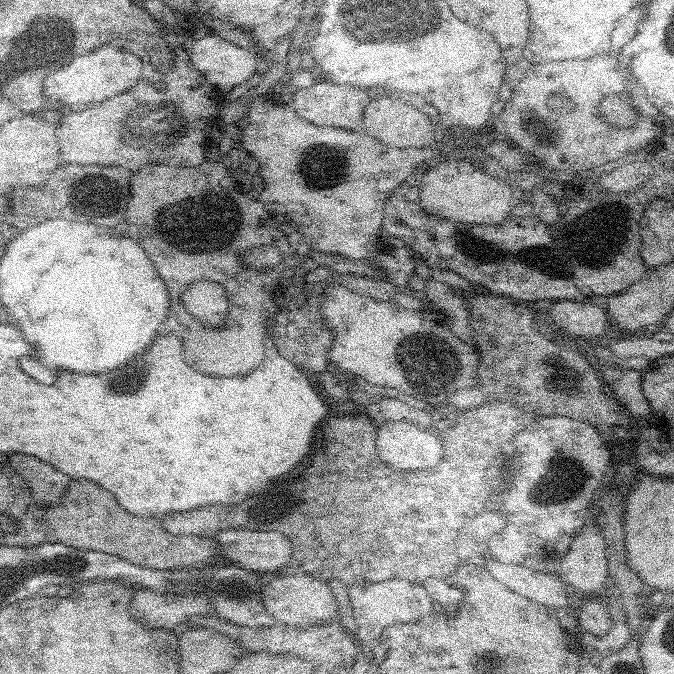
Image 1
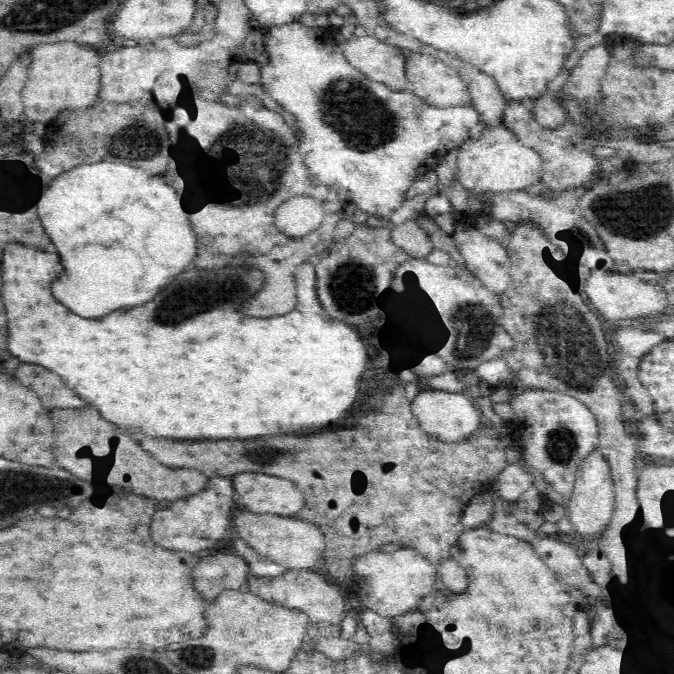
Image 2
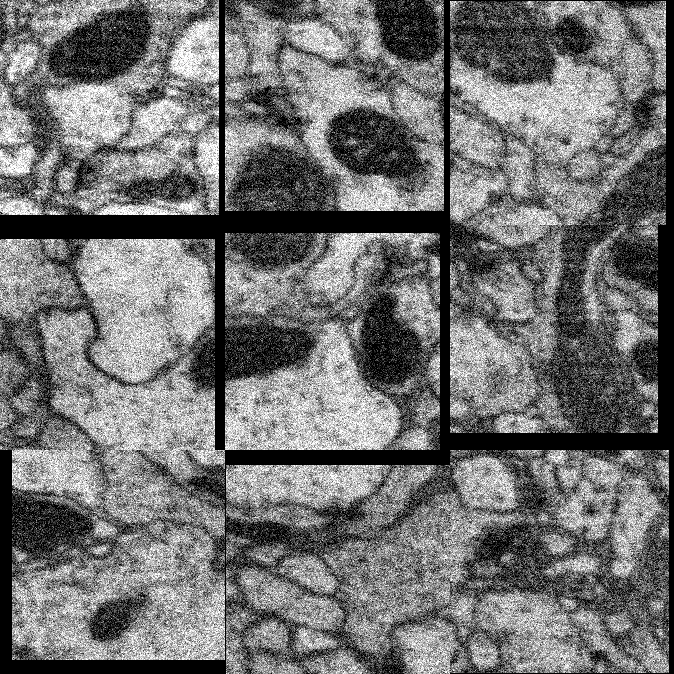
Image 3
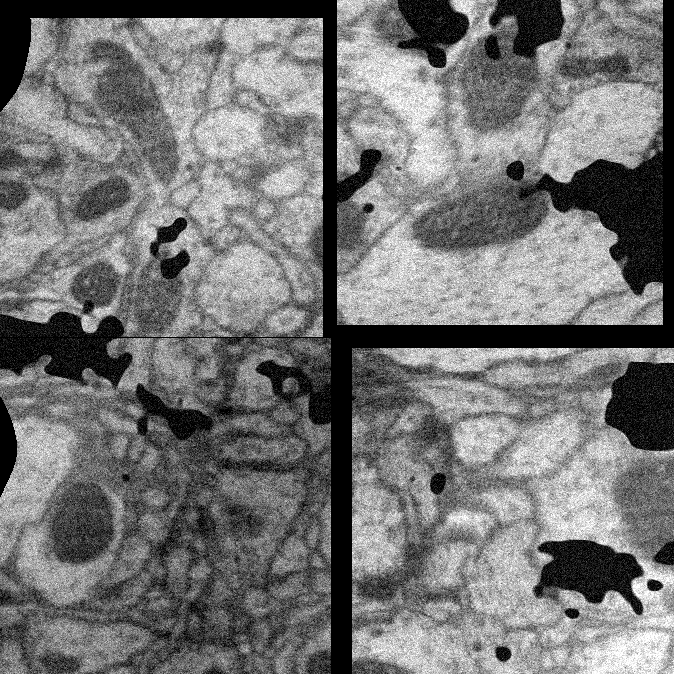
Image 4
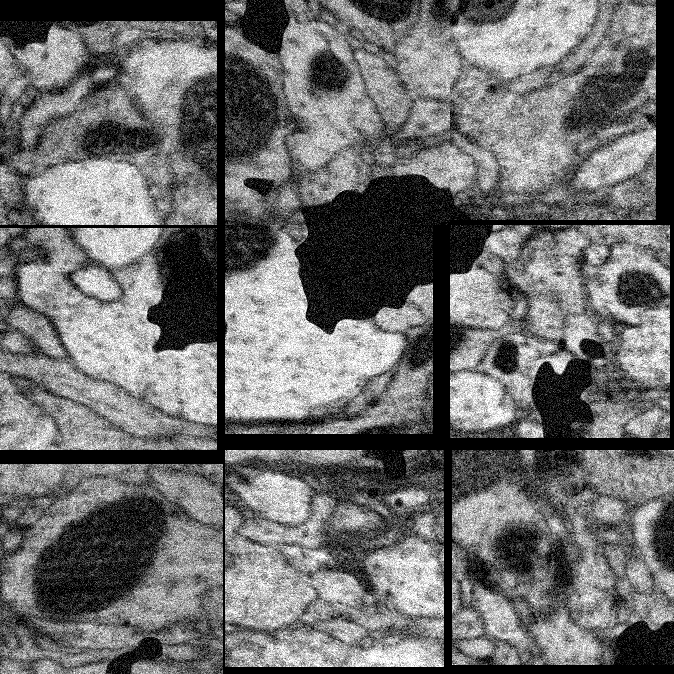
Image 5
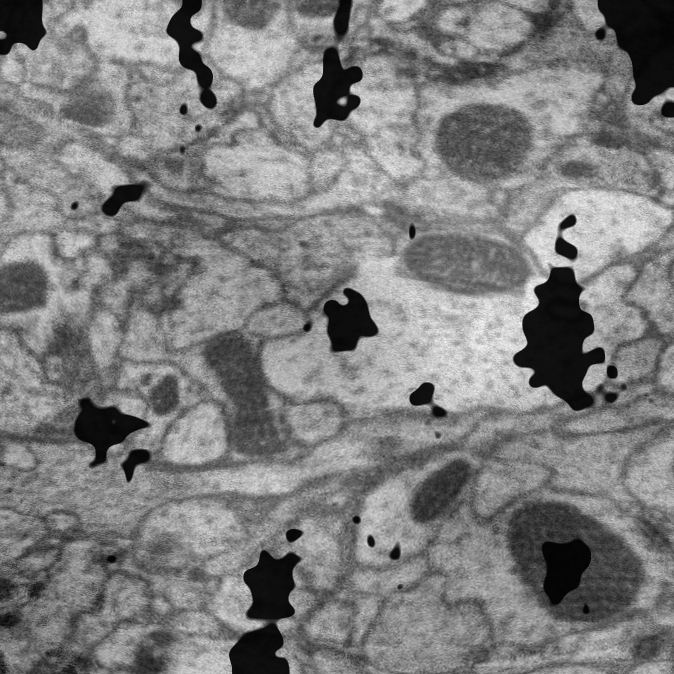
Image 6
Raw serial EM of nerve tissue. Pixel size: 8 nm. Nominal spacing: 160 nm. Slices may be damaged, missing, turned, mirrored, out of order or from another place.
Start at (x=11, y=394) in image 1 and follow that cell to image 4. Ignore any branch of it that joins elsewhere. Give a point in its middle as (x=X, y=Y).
(x=482, y=269)

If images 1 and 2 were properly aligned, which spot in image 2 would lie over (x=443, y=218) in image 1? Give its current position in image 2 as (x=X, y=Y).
(x=485, y=188)

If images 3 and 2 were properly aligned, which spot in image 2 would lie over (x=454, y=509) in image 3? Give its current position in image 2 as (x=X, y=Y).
(x=425, y=443)

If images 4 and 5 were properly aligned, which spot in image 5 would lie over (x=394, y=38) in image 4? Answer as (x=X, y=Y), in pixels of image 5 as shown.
(x=349, y=107)

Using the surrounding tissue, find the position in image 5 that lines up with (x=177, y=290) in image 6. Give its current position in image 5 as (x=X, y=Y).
(x=502, y=278)

